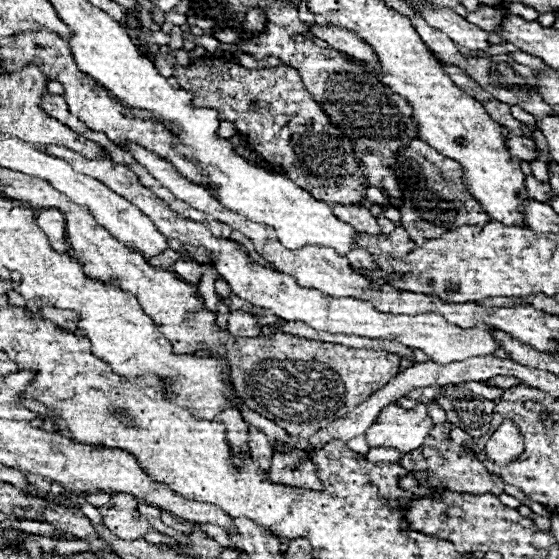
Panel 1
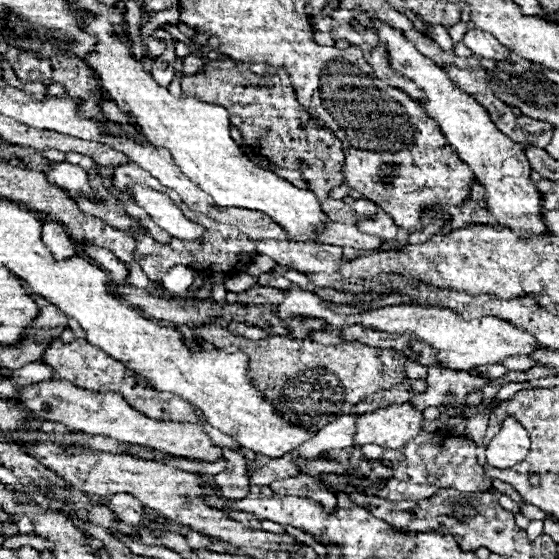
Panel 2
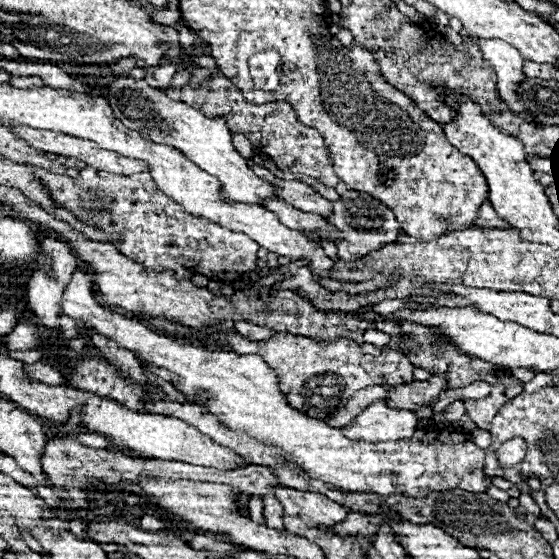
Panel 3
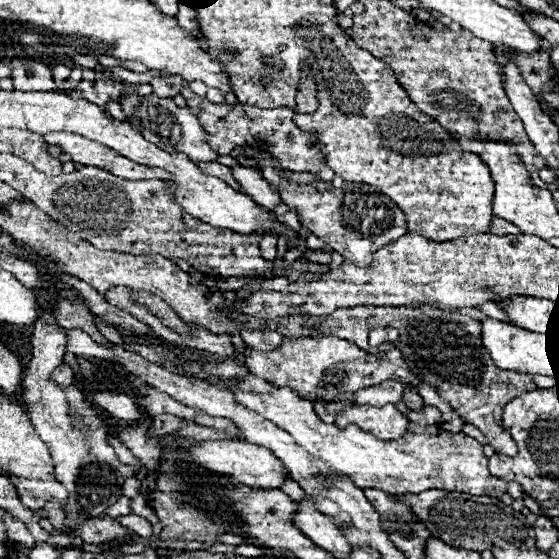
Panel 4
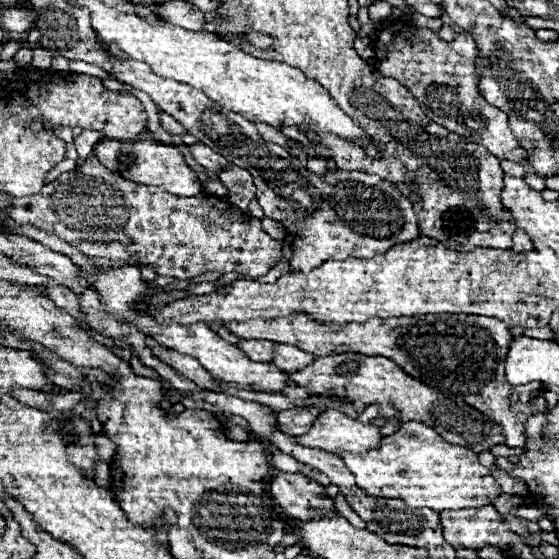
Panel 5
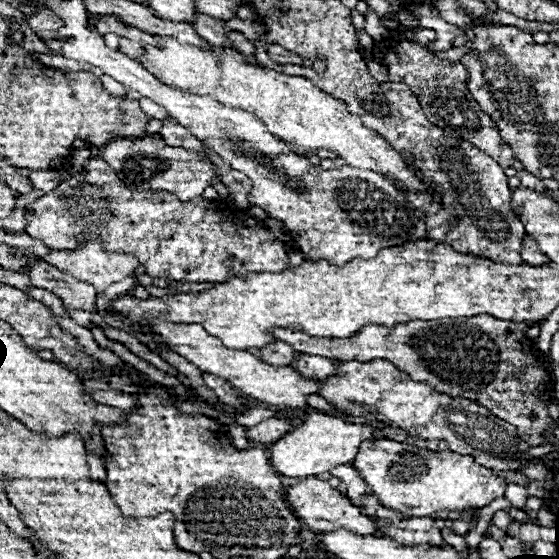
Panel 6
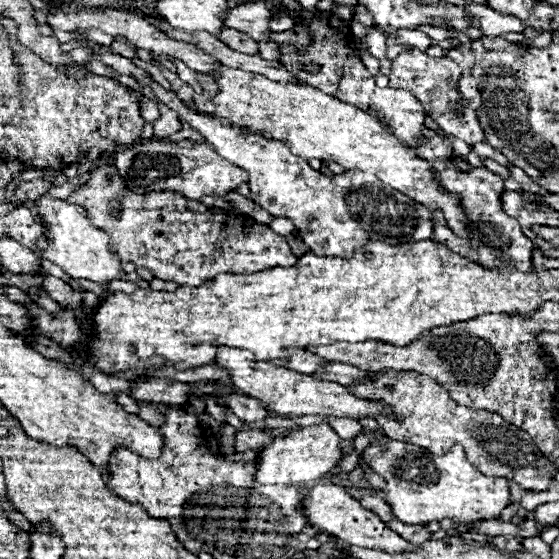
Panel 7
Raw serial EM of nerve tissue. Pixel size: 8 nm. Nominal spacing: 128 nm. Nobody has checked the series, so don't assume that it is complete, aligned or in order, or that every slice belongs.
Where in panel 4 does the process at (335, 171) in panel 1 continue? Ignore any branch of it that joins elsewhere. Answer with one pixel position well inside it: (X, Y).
(298, 151)

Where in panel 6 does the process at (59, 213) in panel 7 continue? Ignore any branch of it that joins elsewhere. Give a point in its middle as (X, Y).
(90, 263)

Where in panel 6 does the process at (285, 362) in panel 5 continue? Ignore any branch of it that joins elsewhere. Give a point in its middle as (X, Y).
(317, 369)

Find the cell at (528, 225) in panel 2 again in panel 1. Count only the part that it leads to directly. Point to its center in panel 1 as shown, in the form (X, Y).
(449, 120)

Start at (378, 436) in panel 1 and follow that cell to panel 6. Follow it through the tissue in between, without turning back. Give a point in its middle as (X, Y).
(322, 441)

